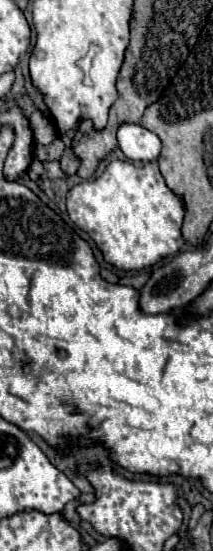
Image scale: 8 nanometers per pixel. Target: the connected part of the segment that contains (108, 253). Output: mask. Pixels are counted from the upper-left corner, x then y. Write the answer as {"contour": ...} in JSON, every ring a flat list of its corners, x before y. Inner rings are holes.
{"contour":[[111,161,101,177,93,181,83,181,73,185,67,191,67,213,71,221,81,227,101,249,107,263,117,269,137,271,143,267,151,267,165,259,173,257,183,247,181,225,183,225,183,201,165,185,165,179,157,167,157,163,131,163,131,161]]}

